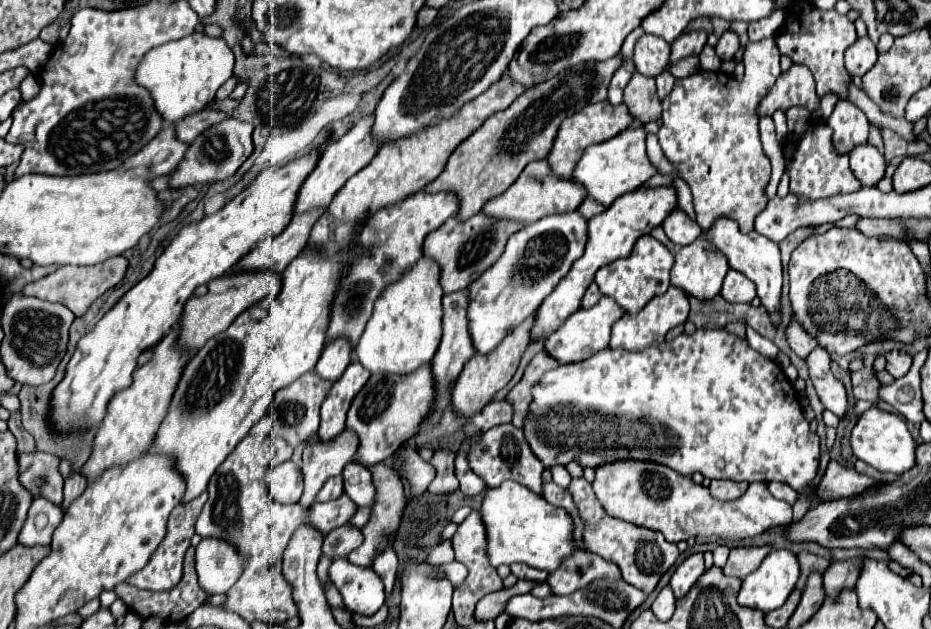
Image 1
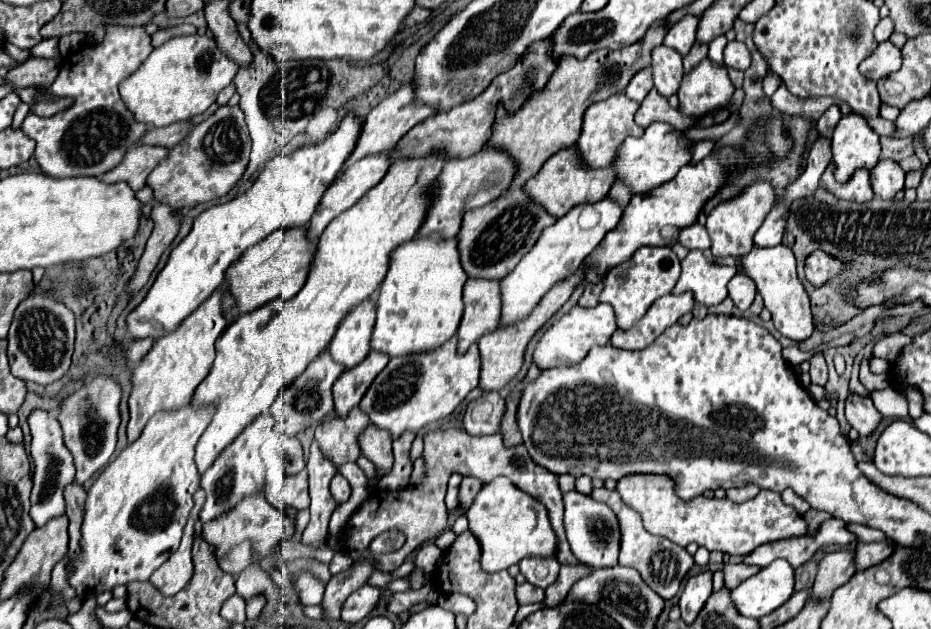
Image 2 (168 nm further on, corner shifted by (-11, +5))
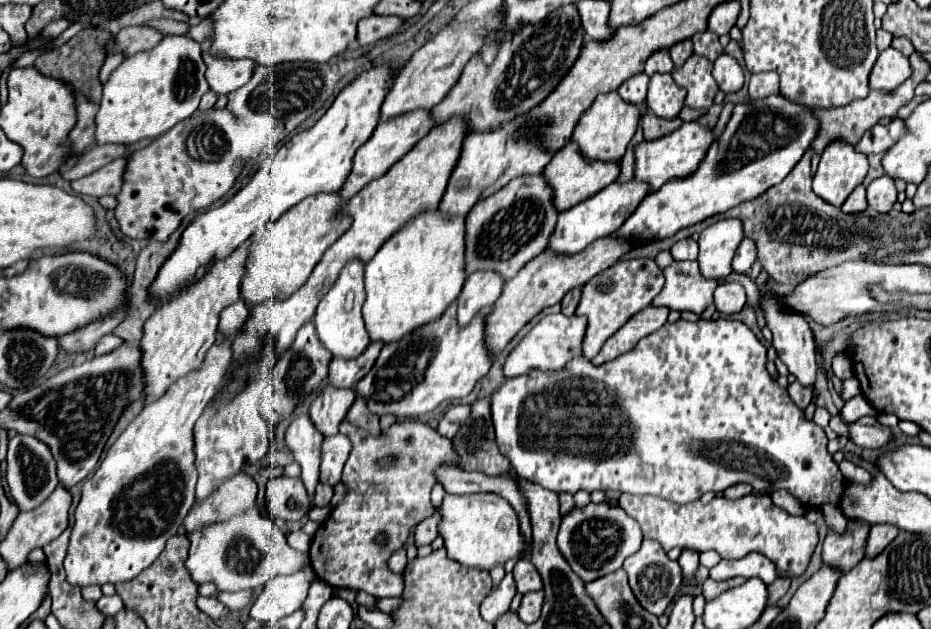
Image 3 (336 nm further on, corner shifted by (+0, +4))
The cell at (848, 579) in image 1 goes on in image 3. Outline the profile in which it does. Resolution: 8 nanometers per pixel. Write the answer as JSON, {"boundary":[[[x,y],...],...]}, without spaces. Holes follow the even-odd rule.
{"boundary":[[[889,523],[871,525],[871,531],[869,531],[869,537],[865,543],[865,557],[871,557],[871,559],[877,557],[897,537],[897,533],[899,533],[899,529]]]}

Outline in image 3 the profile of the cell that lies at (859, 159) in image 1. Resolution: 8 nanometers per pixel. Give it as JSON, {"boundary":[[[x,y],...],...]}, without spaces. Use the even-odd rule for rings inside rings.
{"boundary":[[[877,177],[867,185],[867,201],[879,213],[887,213],[897,201],[897,189],[891,177]]]}

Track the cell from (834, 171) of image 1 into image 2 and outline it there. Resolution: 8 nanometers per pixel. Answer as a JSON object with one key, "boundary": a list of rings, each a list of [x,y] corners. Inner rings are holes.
{"boundary":[[[830,164],[826,168],[826,172],[822,174],[822,186],[830,188],[830,192],[840,196],[842,200],[868,202],[868,200],[874,198],[874,192],[872,192],[872,186],[870,186],[870,172],[868,170],[856,172],[856,176],[852,176],[852,180],[848,180],[848,184],[836,184],[836,180],[832,176],[832,164]]]}

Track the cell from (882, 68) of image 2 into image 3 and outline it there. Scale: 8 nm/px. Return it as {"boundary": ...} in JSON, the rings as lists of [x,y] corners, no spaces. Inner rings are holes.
{"boundary":[[[889,47],[879,53],[873,65],[873,73],[869,75],[869,87],[891,93],[897,85],[901,85],[909,77],[909,73],[911,73],[909,59],[897,49]]]}

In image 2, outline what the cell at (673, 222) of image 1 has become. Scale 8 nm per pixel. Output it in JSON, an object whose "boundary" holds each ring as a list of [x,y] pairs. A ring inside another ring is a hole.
{"boundary":[[[692,224],[688,228],[684,228],[678,236],[680,244],[688,250],[708,250],[710,248],[710,238],[708,238],[708,232],[702,224]]]}

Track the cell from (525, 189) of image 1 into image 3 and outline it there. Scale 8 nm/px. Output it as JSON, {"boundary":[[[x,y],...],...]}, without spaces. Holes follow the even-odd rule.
{"boundary":[[[569,141],[563,149],[559,149],[551,157],[549,165],[543,169],[543,177],[547,179],[547,183],[549,183],[551,191],[553,191],[553,207],[557,211],[571,209],[573,205],[593,197],[595,193],[599,193],[601,189],[611,185],[617,179],[617,175],[619,175],[619,163],[617,161],[609,161],[609,163],[605,163],[605,161],[591,161],[589,163],[581,155],[579,147],[573,141]]]}

